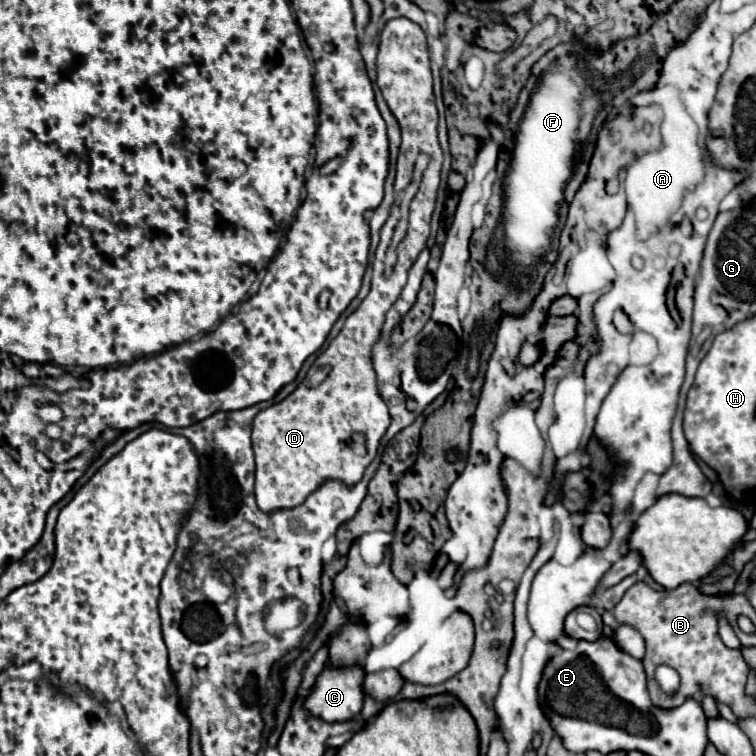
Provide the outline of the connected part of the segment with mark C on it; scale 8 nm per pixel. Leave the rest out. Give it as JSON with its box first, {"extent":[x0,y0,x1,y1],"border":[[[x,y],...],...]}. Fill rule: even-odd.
{"extent":[304,663,366,723],"border":[[[326,663],[324,671],[316,677],[316,683],[314,683],[310,695],[304,699],[304,709],[308,709],[308,713],[312,713],[312,717],[320,717],[328,723],[352,719],[362,709],[364,677],[366,677],[366,673],[360,665],[334,667],[332,663]]]}

